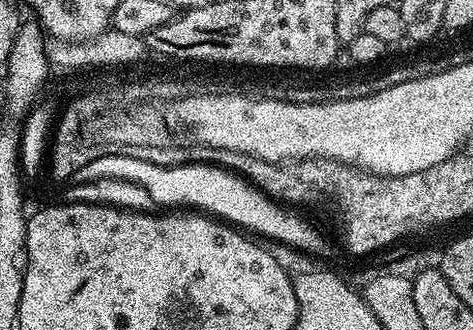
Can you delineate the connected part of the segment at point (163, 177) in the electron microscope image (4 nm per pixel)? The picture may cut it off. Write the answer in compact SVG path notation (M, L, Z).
M110 151L80 167L72 179L74 183L98 179L128 181L142 187L154 202L166 205L165 208L195 209L251 234L258 233L266 237L265 240L281 243L284 247L292 247L314 257L330 251L330 243L324 239L323 233L298 215L297 210L280 204L245 177L218 165L195 162L166 167Z

